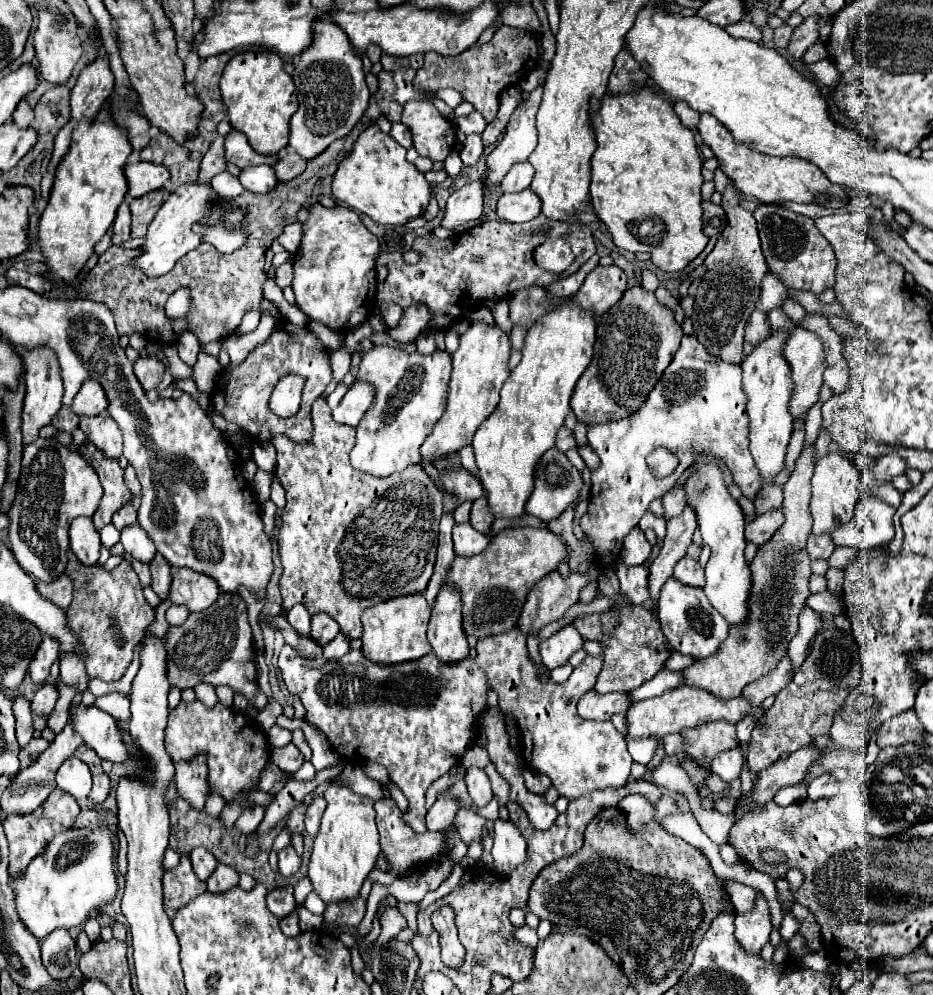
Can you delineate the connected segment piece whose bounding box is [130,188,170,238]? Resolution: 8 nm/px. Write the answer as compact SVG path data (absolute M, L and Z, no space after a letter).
M156 190L150 192L142 198L134 198L130 202L130 212L132 212L132 226L130 226L130 236L138 238L144 236L144 232L148 232L148 224L152 222L154 214L158 212L158 208L164 204L164 200L168 198L168 190Z

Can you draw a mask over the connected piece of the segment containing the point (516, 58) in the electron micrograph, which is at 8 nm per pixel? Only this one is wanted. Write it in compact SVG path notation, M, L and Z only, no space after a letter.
M502 26L494 32L490 42L472 44L458 56L442 56L436 52L424 54L424 66L416 72L414 84L416 88L428 88L428 90L454 88L464 96L466 102L474 104L474 108L486 118L486 122L492 122L498 112L500 92L510 82L518 82L520 76L526 72L528 62L534 60L538 60L538 40L526 30Z

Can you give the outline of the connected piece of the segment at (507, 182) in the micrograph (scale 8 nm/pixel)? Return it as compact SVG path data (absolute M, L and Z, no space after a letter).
M520 162L520 164L514 164L508 174L504 176L500 188L504 192L520 192L524 188L530 186L532 182L532 176L534 176L534 168L530 162Z

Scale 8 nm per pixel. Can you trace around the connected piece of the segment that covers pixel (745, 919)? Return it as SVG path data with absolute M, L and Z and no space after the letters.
M762 894L758 896L754 910L746 914L736 914L734 926L736 926L736 940L744 948L744 952L760 954L762 946L770 940L772 932L770 910Z

